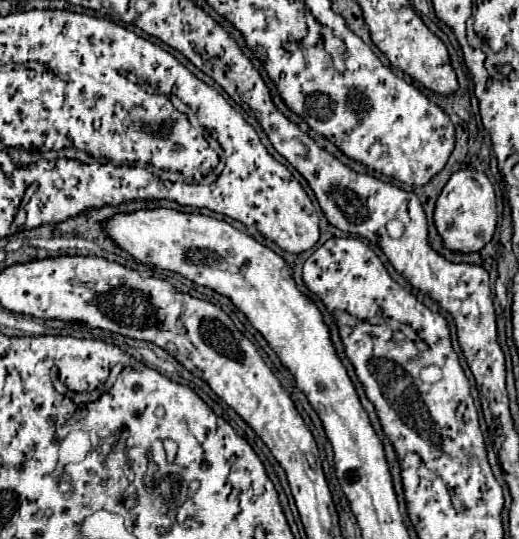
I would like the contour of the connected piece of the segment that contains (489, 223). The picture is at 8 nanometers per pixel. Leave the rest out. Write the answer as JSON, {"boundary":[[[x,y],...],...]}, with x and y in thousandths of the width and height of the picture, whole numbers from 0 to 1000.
{"boundary":[[[879,317],[859,347],[852,351],[840,388],[836,414],[844,432],[852,436],[857,458],[871,468],[909,469],[925,466],[936,451],[944,451],[958,423],[956,358],[944,332],[925,317]]]}

